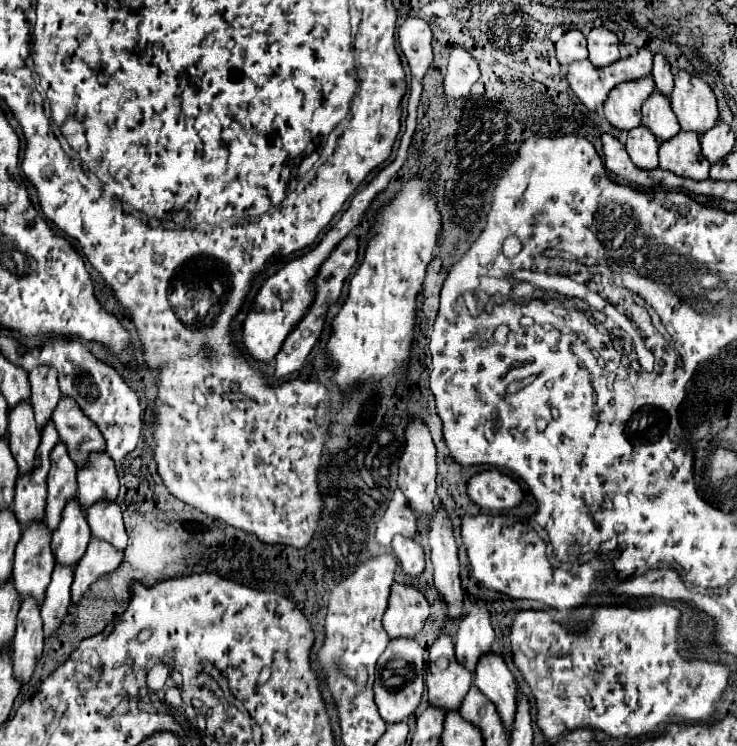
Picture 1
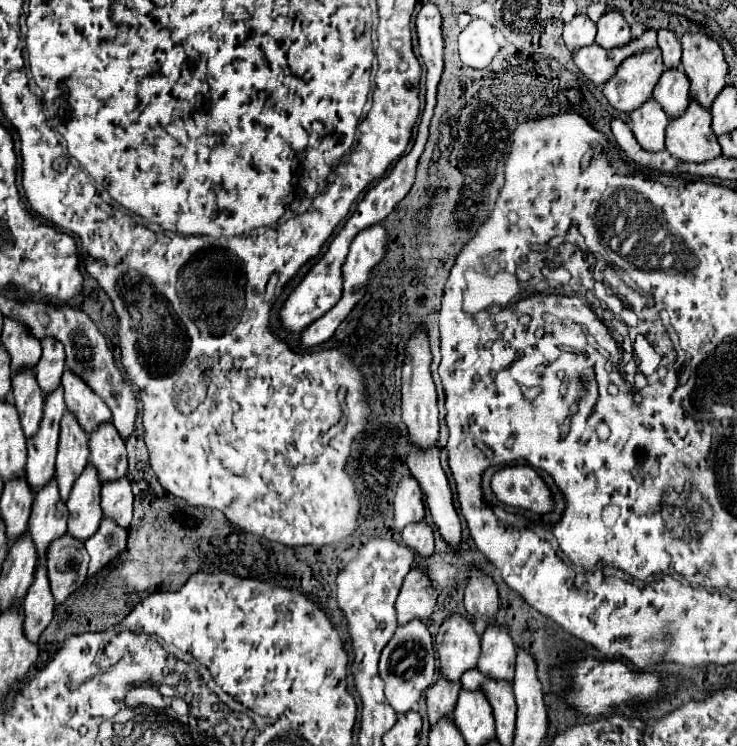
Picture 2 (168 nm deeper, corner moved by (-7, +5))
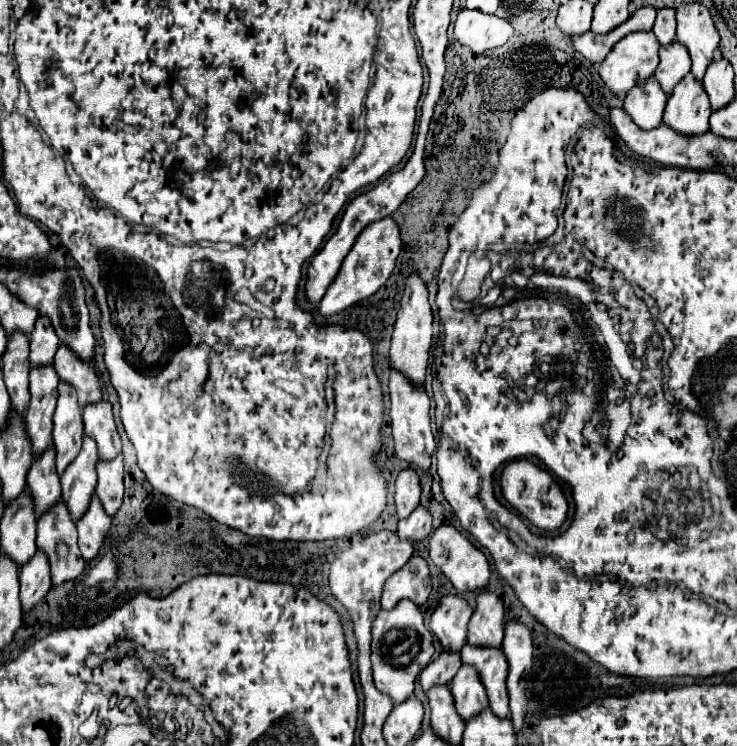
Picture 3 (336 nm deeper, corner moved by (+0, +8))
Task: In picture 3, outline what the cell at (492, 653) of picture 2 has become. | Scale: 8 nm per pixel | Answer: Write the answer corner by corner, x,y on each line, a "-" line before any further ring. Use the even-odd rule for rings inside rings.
482,590
468,624
468,642
472,646
502,648
504,638
504,606
494,592

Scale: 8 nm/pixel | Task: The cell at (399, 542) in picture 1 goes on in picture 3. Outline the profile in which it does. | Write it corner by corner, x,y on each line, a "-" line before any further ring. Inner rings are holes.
418,506
408,518
398,522
396,534
400,534
400,538
404,538
404,540
408,538
408,540
418,542
418,540
428,538
430,532
432,532
432,516
424,506

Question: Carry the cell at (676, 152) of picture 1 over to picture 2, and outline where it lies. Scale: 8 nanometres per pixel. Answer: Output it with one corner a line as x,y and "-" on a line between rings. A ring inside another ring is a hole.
691,101
683,117
669,121
665,145
673,157
689,163
703,163
721,155
711,129
711,113
695,105
695,101

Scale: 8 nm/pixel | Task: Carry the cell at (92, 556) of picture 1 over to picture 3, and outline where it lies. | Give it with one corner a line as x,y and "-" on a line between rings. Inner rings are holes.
92,496
92,502
86,514
76,522
76,526
78,526
78,546
82,552
82,558
90,562
98,556
104,536
110,530
110,516
104,512
96,496

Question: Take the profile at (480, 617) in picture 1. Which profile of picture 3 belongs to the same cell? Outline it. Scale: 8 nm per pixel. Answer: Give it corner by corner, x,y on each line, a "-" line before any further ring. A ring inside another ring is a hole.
442,524
440,528
436,528
434,534
430,536
428,550
430,550
430,560
444,572
444,576
454,584
454,588
458,588
458,592
484,590
488,586
490,564
486,556
466,536
462,536
454,526

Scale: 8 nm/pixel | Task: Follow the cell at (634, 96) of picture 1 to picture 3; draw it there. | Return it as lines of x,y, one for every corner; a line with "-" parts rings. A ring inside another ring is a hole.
652,30
626,34
626,38
616,42
616,46
608,52
608,56
600,64
598,72
600,72
606,88
610,92
614,92
616,96
624,98
632,86
644,82
646,78
650,78
654,74
654,70
658,66
658,48
660,48
660,44
656,42
656,36
652,34

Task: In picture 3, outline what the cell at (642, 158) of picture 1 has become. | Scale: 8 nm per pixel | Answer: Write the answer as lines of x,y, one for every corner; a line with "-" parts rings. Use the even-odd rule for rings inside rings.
652,76
646,82
642,82
640,86
634,86
626,94
624,110
628,110
628,114
640,128
652,130
662,122
666,100
668,100
668,96
660,90
660,84

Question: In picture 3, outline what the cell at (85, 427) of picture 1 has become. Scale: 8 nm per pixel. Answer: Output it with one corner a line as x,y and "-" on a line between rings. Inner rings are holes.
60,344
54,356
54,368
60,380
70,382
78,390
80,406
102,400
102,388
100,388
98,374
94,372
92,366
88,366
88,362
80,362
80,358
76,358
76,354
68,350
68,346

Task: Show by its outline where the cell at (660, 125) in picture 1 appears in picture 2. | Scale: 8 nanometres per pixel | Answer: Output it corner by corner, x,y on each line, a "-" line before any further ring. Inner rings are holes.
667,69
653,89
653,99
663,107
669,119
681,117
689,105
689,81
683,71

